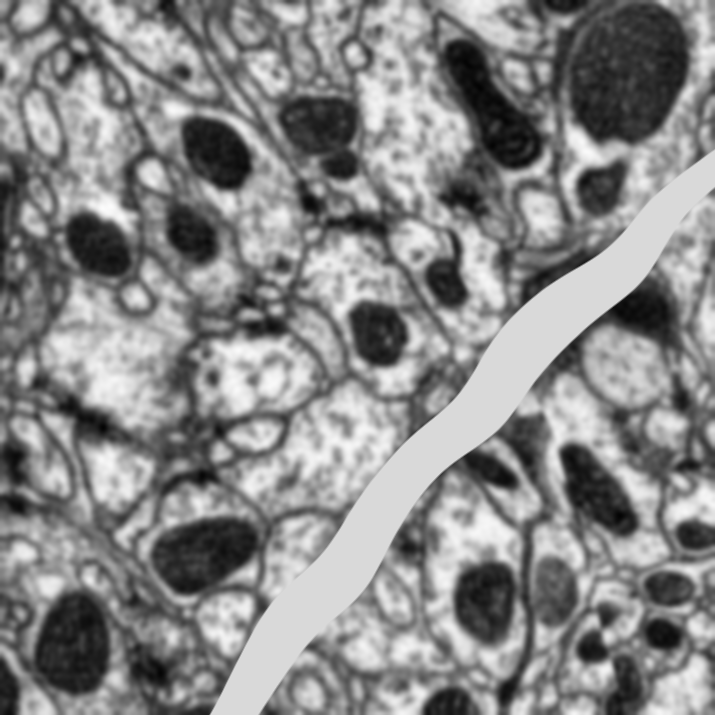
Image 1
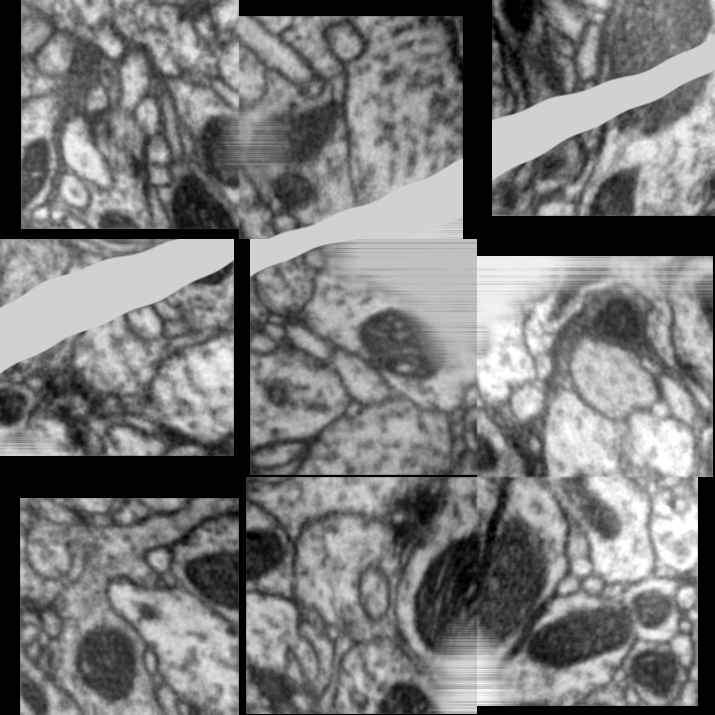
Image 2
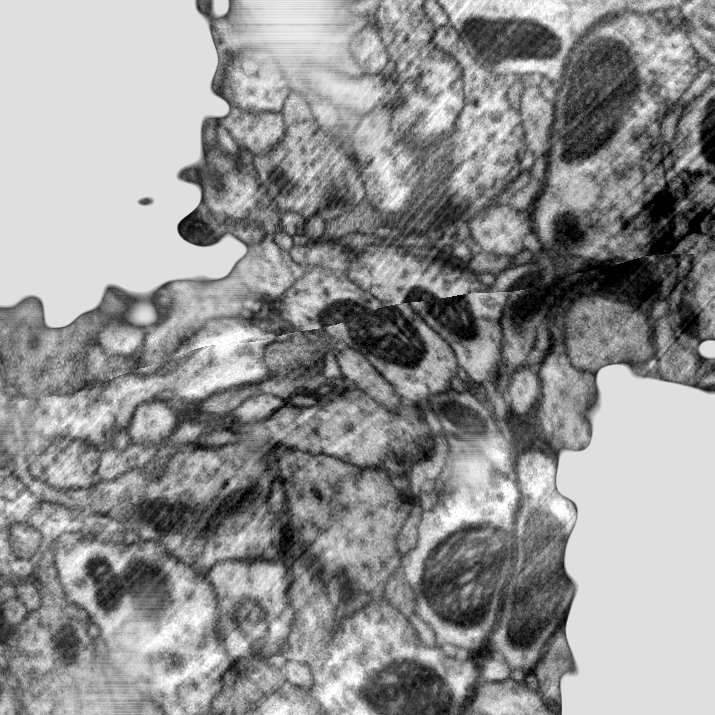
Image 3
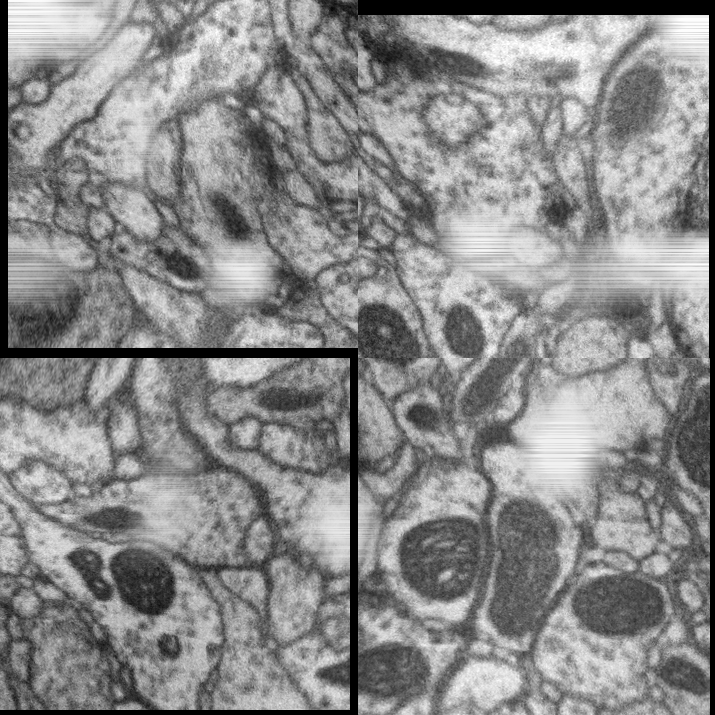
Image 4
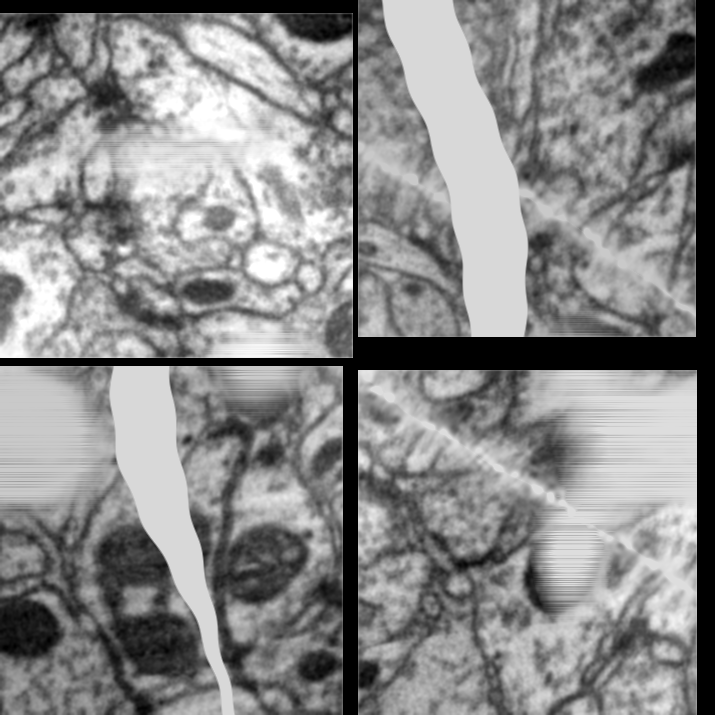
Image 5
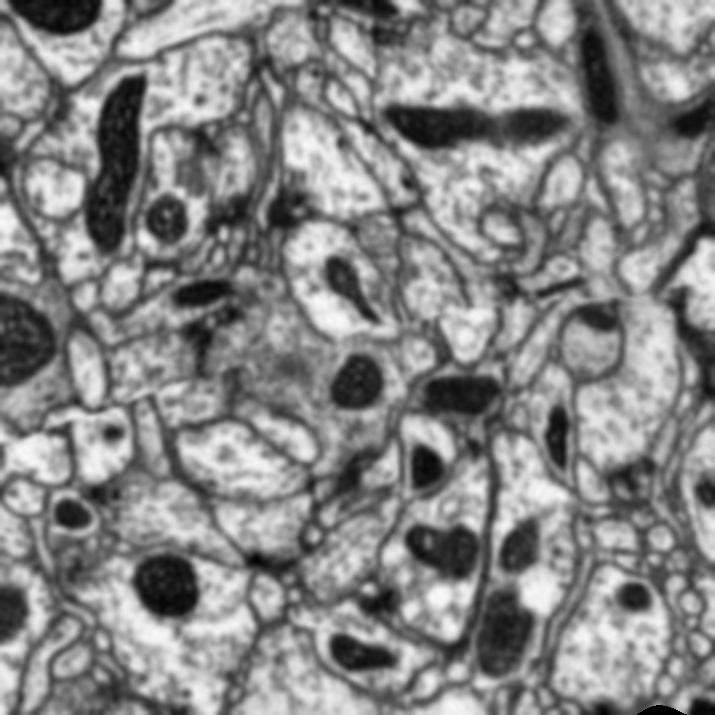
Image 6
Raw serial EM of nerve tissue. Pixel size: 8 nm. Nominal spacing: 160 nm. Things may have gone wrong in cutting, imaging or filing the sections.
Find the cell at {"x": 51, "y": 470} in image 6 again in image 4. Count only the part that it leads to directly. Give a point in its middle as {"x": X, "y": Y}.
{"x": 78, "y": 445}

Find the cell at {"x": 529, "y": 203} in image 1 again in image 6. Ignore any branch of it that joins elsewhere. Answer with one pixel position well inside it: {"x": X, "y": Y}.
{"x": 497, "y": 224}

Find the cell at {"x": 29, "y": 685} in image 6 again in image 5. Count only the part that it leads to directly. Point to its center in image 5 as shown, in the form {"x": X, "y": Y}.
{"x": 669, "y": 612}

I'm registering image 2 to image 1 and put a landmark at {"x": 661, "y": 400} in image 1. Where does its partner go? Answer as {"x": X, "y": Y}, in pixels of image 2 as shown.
{"x": 657, "y": 416}

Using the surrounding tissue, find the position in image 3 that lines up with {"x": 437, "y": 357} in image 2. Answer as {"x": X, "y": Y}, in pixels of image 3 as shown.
{"x": 415, "y": 347}

